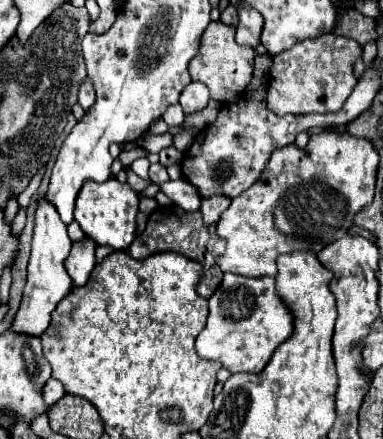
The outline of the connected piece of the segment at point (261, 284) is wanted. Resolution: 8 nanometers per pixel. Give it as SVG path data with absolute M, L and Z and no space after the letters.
M225 273L221 285L209 297L209 317L195 341L199 357L221 361L229 373L259 373L277 345L293 333L293 319L275 291L273 277L243 277Z

